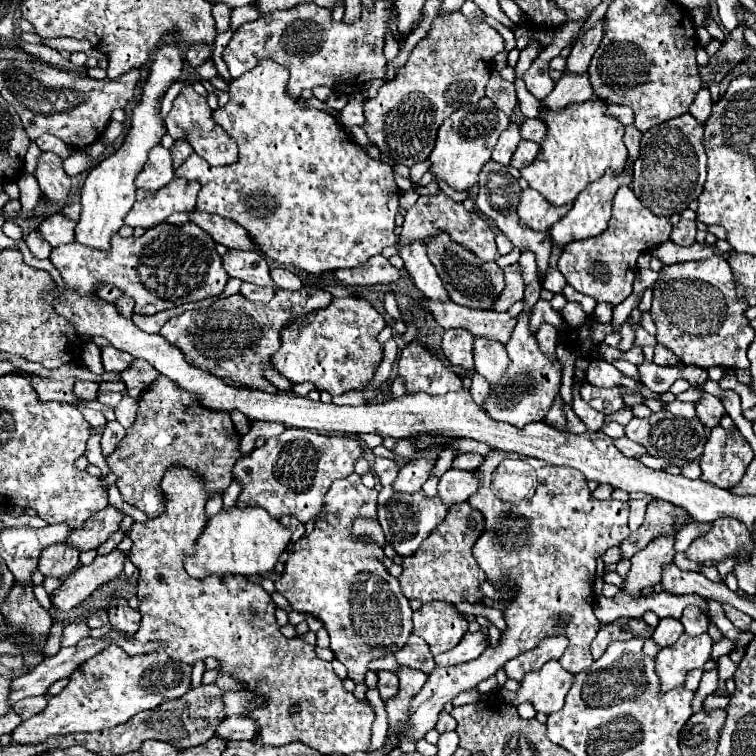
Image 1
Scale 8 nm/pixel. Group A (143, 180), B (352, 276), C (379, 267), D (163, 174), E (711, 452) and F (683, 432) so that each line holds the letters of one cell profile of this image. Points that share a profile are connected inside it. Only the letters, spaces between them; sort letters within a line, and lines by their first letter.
A D
B C
E
F

